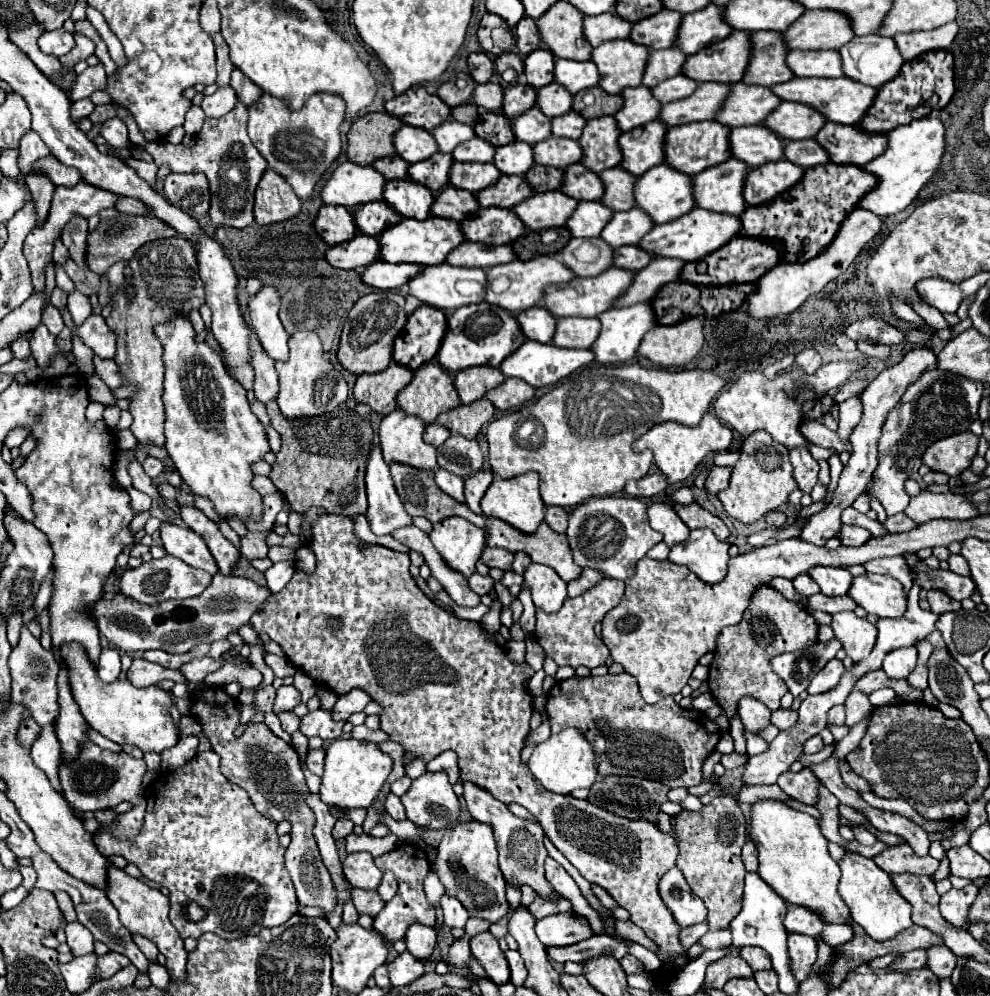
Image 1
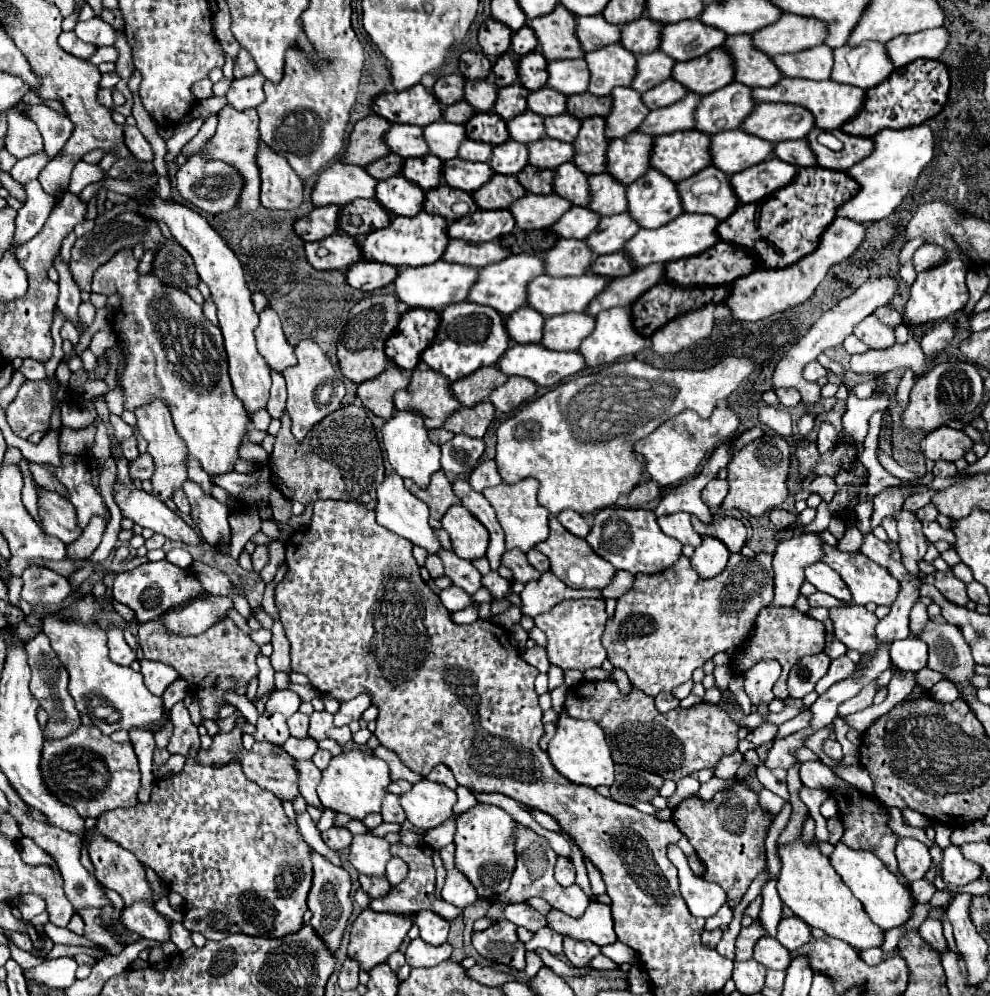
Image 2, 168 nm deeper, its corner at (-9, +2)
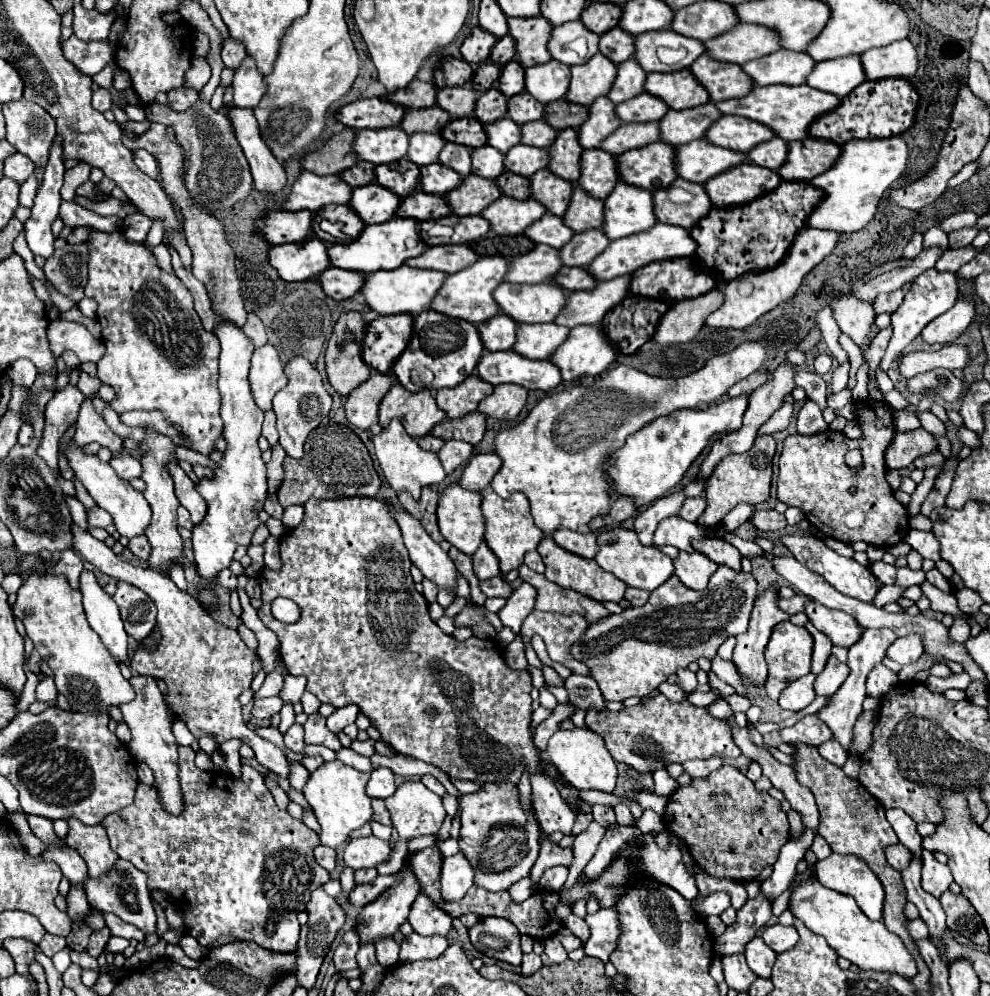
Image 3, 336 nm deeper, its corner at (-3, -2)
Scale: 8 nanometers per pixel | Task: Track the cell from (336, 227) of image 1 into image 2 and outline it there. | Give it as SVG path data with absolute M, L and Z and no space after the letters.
M325 205L315 207L307 217L299 219L295 229L303 241L321 241L337 233L337 219L339 219L339 207L337 205Z

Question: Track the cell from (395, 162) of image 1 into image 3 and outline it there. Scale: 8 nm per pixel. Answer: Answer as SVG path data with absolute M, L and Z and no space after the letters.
M357 161L353 167L339 173L339 177L349 183L349 187L363 187L375 181L375 165L367 165L367 161Z

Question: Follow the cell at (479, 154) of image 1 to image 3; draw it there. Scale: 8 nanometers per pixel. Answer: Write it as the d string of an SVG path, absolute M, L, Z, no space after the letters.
M445 143L439 153L439 163L465 177L471 173L471 149L457 143Z

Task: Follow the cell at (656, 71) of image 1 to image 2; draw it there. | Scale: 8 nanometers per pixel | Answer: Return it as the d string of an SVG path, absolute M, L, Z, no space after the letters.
M653 51L647 55L639 55L639 69L637 69L637 77L633 79L633 89L637 89L639 93L645 93L649 89L653 89L655 85L667 81L673 73L673 65L675 61L663 53L663 51Z

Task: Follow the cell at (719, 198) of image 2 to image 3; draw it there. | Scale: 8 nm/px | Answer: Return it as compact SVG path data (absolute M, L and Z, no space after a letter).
M675 179L671 187L683 187L685 191L693 193L693 201L685 205L675 205L665 201L665 189L659 189L653 193L653 209L659 223L667 225L679 225L683 229L691 229L699 217L707 215L707 209L711 209L711 201L699 183L689 183L683 179Z

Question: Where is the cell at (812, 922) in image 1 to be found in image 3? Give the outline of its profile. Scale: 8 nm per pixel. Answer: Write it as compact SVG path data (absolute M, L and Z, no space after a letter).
M775 923L775 925L767 927L761 933L761 937L775 953L781 953L781 951L787 951L787 949L791 949L795 945L797 931L793 927L785 927L781 923Z

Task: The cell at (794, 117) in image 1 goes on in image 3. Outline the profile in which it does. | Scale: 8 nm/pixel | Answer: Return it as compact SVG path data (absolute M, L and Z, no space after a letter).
M721 115L711 123L703 137L717 147L735 149L739 153L749 153L755 145L771 139L763 125L755 125L755 121L747 121L745 117L735 115Z

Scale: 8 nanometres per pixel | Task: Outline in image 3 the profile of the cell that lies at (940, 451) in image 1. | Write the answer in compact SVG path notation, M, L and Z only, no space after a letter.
M915 429L907 433L895 433L893 443L885 451L885 461L889 469L905 469L915 457L935 451L937 445L933 435L925 429Z

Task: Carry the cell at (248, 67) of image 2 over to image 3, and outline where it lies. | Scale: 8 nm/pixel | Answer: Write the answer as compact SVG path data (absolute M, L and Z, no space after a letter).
M227 37L227 41L223 43L223 49L221 49L221 57L223 57L225 67L237 69L245 55L247 55L247 51L245 51L243 43L241 41L235 41L233 37Z

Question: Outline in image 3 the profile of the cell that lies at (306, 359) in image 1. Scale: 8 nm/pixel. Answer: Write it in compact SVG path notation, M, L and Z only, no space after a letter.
M295 357L285 365L287 385L273 397L273 413L277 417L277 431L279 431L279 445L287 451L289 457L301 459L303 457L303 443L307 435L321 425L321 421L331 411L331 395L323 387L319 371L303 357Z

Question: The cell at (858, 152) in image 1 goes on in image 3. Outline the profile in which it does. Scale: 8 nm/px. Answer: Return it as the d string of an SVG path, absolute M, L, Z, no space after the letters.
M811 137L791 141L787 143L787 149L787 159L777 171L783 181L811 181L819 173L827 171L841 153L839 145Z

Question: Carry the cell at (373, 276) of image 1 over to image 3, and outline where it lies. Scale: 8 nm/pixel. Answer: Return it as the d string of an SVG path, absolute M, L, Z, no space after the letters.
M329 267L317 275L317 281L327 297L331 297L335 301L343 301L343 299L349 299L355 293L359 293L359 285L363 285L363 275L351 273L347 269Z

